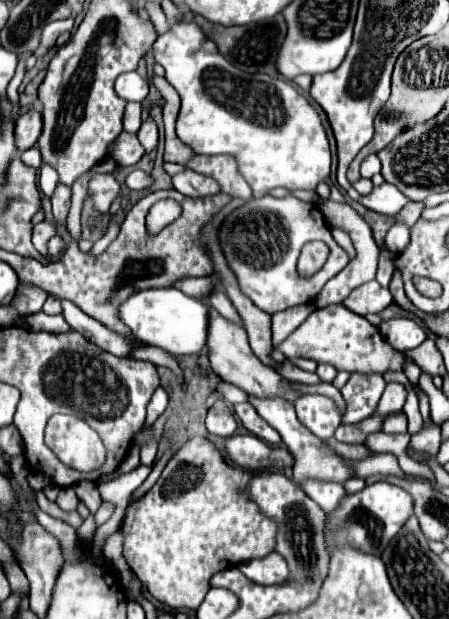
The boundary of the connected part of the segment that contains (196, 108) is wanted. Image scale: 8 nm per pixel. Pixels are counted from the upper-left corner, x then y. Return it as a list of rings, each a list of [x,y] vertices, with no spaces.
[[[185,21],[171,25],[165,35],[157,37],[157,41],[153,43],[153,57],[165,67],[165,79],[181,97],[181,109],[177,115],[177,135],[181,137],[181,141],[185,141],[199,155],[225,153],[235,157],[239,173],[251,185],[255,197],[267,195],[267,191],[275,187],[315,191],[317,183],[329,175],[331,153],[321,119],[291,83],[273,79],[265,73],[257,73],[257,77],[251,75],[249,79],[249,73],[239,71],[225,57],[219,55],[217,47],[203,35],[199,25]]]

